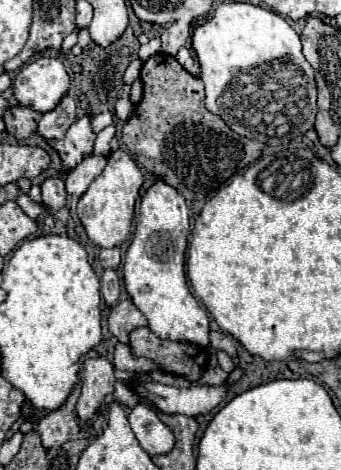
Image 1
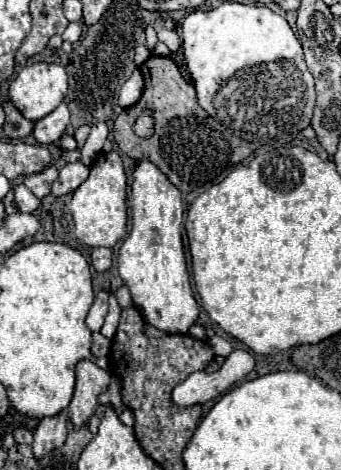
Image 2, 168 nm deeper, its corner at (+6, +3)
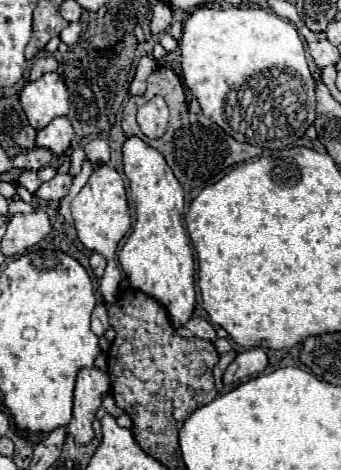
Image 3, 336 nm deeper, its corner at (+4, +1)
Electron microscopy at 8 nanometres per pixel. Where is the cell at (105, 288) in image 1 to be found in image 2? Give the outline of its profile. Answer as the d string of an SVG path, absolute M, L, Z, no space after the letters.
M101 289L97 295L95 295L95 303L87 315L87 325L91 331L99 331L101 325L103 325L103 319L107 315L107 299L109 299L109 291L107 289Z

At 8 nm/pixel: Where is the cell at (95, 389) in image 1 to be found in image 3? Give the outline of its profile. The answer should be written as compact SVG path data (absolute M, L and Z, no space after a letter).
M95 367L79 371L73 395L73 419L67 427L71 429L69 433L75 437L77 445L87 445L95 437L91 423L107 393L109 393L107 373Z

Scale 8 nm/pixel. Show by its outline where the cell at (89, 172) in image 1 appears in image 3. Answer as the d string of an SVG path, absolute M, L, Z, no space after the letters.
M57 173L51 181L43 183L43 185L35 191L35 195L37 195L39 199L55 199L55 201L59 201L59 199L63 199L63 197L67 195L67 191L69 191L69 187L71 187L71 181L73 181L71 175L59 175L59 173Z

